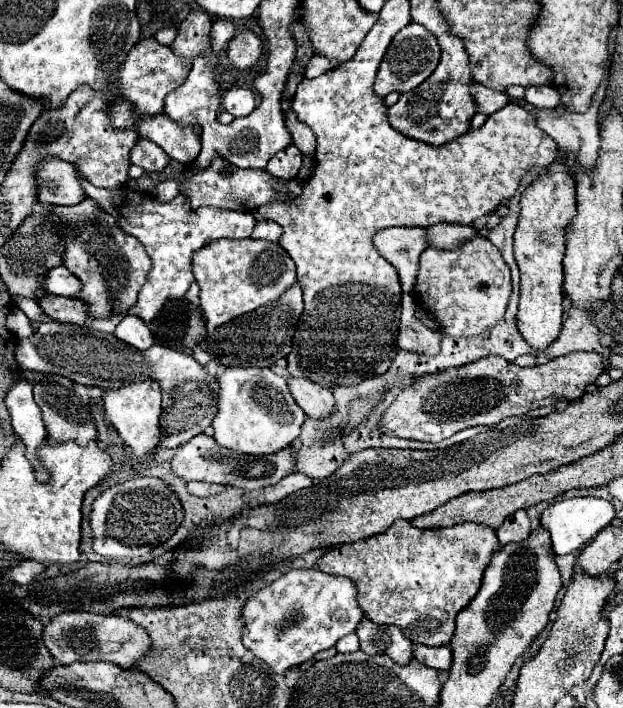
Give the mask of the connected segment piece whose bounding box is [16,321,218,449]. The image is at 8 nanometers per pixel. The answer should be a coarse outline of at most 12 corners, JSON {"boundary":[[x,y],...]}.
{"boundary":[[40,323],[22,369],[116,389],[162,387],[160,449],[216,415],[218,383],[190,355],[138,351],[86,325]]}

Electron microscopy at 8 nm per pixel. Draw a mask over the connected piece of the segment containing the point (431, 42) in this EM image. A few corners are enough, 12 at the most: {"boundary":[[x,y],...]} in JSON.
{"boundary":[[410,23],[396,33],[374,93],[406,93],[434,73],[438,39]]}

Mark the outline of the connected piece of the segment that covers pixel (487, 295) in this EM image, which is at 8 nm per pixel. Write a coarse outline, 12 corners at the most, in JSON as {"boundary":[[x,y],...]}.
{"boundary":[[482,235],[428,247],[412,291],[452,337],[496,325],[510,269]]}

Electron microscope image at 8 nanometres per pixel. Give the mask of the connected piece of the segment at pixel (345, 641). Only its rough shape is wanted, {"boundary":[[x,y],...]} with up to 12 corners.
{"boundary":[[356,633],[338,639],[338,653],[358,651]]}

